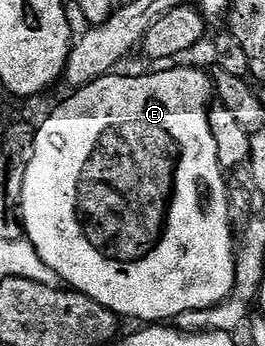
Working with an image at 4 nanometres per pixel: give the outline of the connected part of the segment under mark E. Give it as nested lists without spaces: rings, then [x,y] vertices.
[[[169,68],[166,72],[153,72],[150,76],[117,76],[118,74],[110,74],[101,76],[94,80],[92,84],[86,84],[84,88],[76,89],[72,93],[70,100],[65,100],[45,121],[42,122],[41,128],[35,131],[35,146],[31,154],[31,162],[27,162],[27,178],[23,178],[23,194],[21,195],[21,223],[23,225],[24,235],[35,246],[35,250],[39,254],[39,258],[43,258],[43,262],[47,262],[49,269],[55,273],[58,281],[64,282],[72,291],[81,292],[87,298],[91,298],[95,302],[99,302],[103,306],[107,306],[111,311],[116,312],[118,317],[125,318],[130,316],[133,320],[145,320],[141,322],[173,322],[177,317],[187,314],[188,312],[198,312],[199,310],[207,310],[213,308],[217,304],[222,304],[233,295],[234,287],[237,283],[237,261],[235,259],[235,240],[233,244],[233,224],[229,221],[231,217],[231,209],[229,199],[227,198],[227,190],[225,189],[226,173],[223,171],[219,162],[219,154],[215,150],[215,138],[211,138],[211,126],[209,125],[209,105],[211,97],[214,95],[214,88],[210,81],[210,77],[200,72],[197,68]]]

